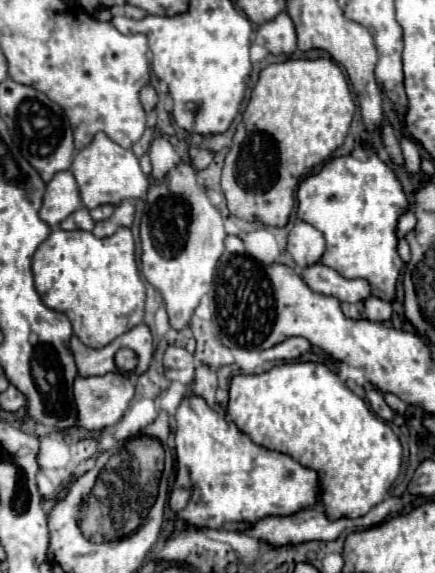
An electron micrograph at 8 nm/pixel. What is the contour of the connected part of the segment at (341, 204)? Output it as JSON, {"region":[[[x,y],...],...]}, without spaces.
{"region":[[[351,155],[335,157],[323,165],[319,173],[301,181],[297,199],[297,217],[325,235],[327,251],[321,263],[347,279],[367,279],[373,287],[373,295],[391,301],[399,269],[403,267],[397,255],[395,227],[403,209],[407,209],[403,205],[409,205],[393,169],[377,155],[371,155],[367,161],[357,161]]]}

